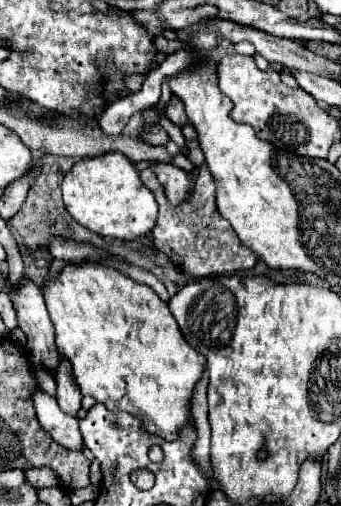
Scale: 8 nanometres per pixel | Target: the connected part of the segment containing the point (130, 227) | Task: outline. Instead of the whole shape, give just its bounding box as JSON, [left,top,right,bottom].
[61,152,157,240]

